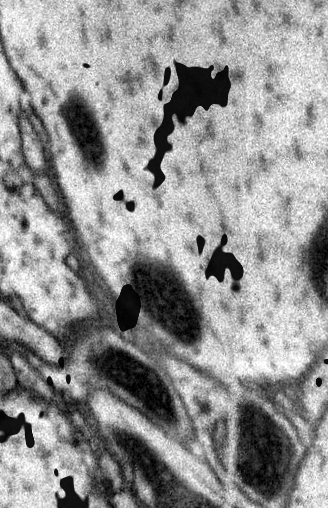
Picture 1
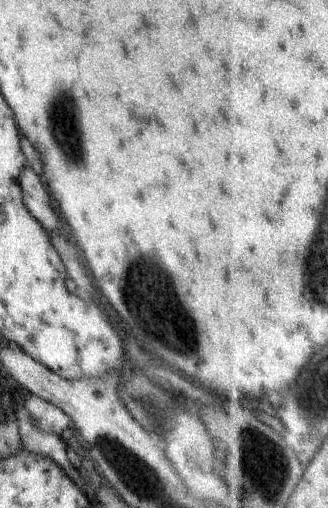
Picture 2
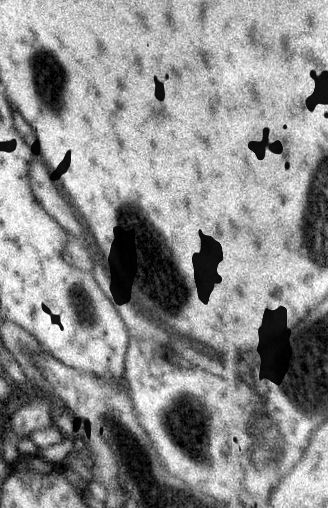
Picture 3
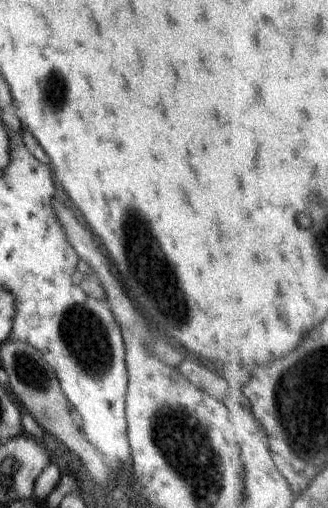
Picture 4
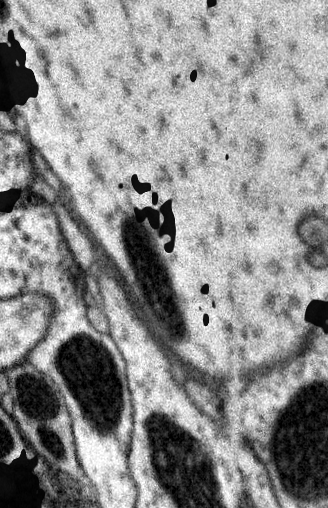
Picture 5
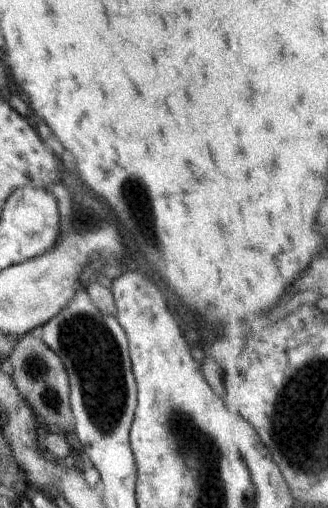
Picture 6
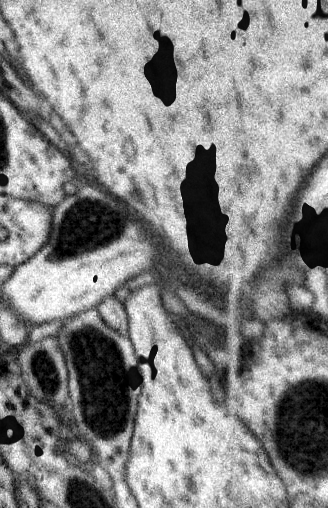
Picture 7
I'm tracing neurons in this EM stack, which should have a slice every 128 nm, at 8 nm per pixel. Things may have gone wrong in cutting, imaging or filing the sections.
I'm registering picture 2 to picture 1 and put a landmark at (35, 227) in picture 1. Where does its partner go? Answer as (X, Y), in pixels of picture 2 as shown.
(28, 256)

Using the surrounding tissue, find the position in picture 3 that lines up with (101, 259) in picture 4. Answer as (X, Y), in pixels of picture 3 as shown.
(95, 235)

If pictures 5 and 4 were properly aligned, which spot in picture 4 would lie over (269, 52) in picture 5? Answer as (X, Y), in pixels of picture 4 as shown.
(261, 21)

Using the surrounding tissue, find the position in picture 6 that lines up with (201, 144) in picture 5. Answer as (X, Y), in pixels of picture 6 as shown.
(195, 114)

